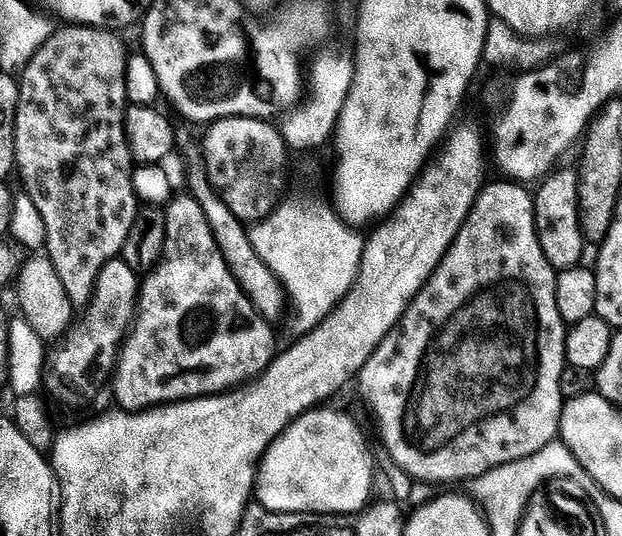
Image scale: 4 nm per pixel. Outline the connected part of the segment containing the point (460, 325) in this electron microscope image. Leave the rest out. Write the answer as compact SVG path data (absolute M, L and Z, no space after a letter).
M514 181L491 183L476 194L475 203L468 213L467 220L460 231L448 245L447 251L429 277L426 284L405 309L404 315L390 333L377 345L375 352L365 361L359 371L357 383L365 402L371 406L375 414L375 423L379 426L379 435L391 454L391 459L411 479L420 479L423 483L459 483L462 479L474 481L485 473L497 469L501 465L509 465L521 461L525 457L533 457L541 449L560 438L559 426L563 416L565 402L561 393L561 377L567 366L565 341L568 324L564 323L560 311L557 310L556 270L547 260L541 249L541 241L537 241L535 228L535 201L532 192L524 184Z

